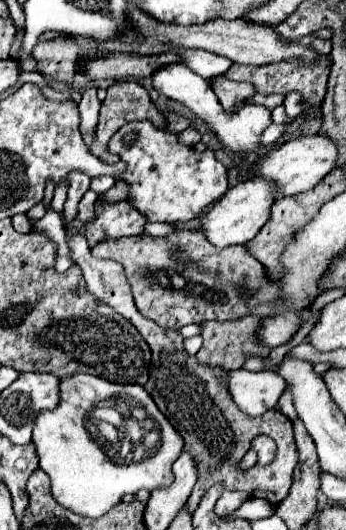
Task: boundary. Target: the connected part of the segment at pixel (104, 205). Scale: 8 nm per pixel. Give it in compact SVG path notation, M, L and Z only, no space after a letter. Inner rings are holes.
M102 197L96 201L96 215L86 223L88 245L94 247L106 239L120 239L144 233L146 219L128 201L108 203Z

